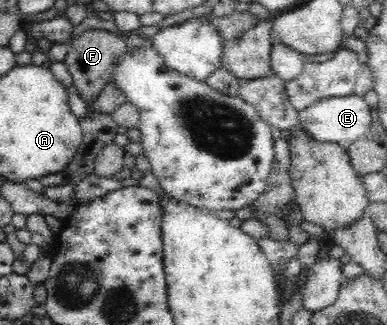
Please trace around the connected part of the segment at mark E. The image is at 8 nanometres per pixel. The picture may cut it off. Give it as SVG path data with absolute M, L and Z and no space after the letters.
M354 93L338 97L319 99L299 111L299 127L304 128L312 138L321 142L332 142L342 146L345 150L357 139L364 137L371 125L371 108L363 96Z

